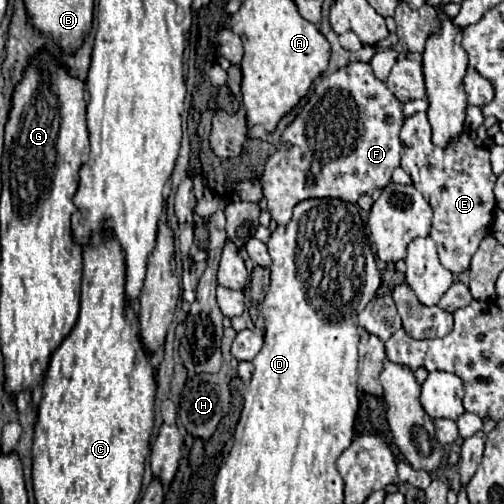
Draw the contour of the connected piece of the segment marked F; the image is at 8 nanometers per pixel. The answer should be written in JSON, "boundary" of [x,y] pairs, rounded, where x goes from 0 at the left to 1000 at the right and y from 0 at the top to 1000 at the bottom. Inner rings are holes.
{"boundary":[[[704,123],[653,151],[625,159],[621,190],[613,190],[597,226],[569,250],[558,274],[558,294],[534,310],[526,337],[518,345],[522,393],[530,397],[538,433],[565,448],[573,444],[577,417],[589,401],[609,393],[673,393],[688,401],[708,401],[720,385],[740,385],[744,373],[760,373],[776,361],[776,341],[792,329],[796,282],[792,258],[800,250],[796,206],[780,183],[744,155],[732,127]]]}

